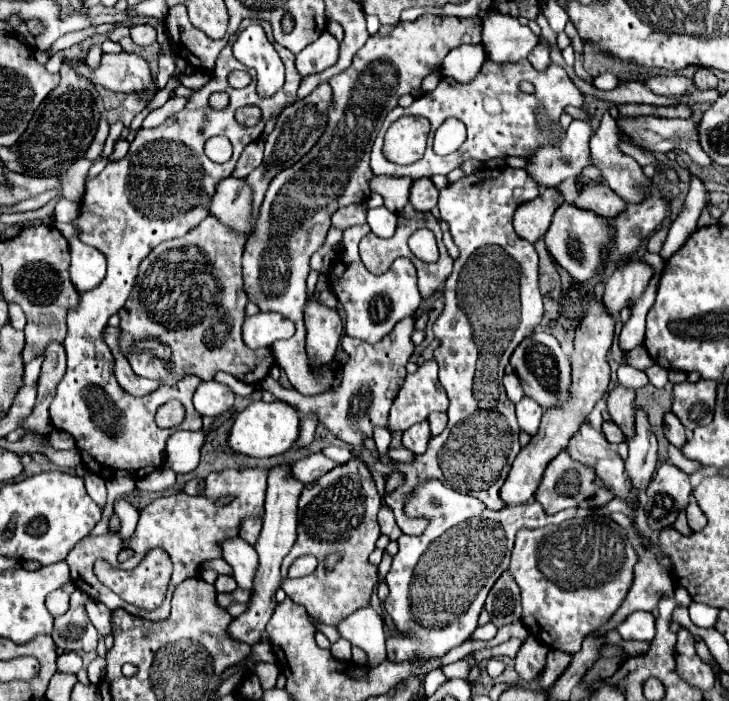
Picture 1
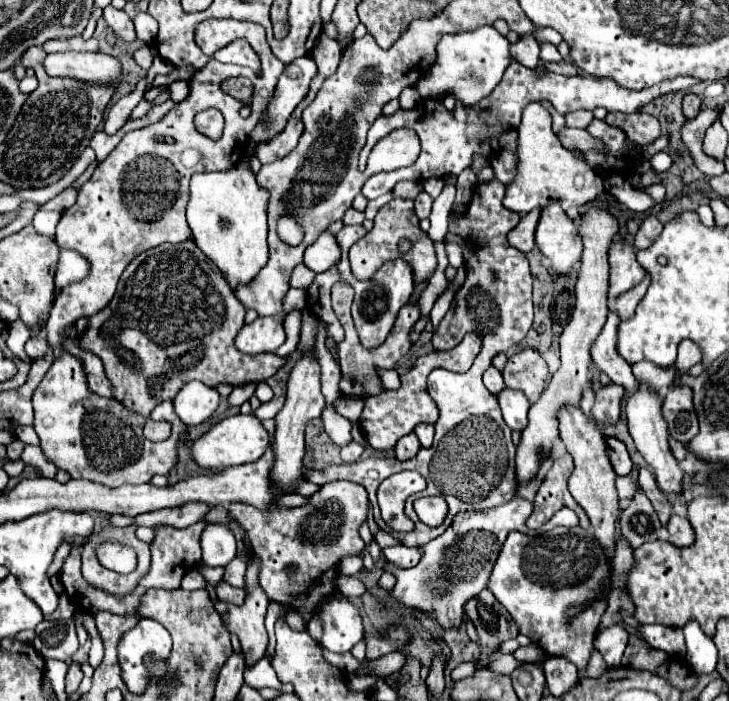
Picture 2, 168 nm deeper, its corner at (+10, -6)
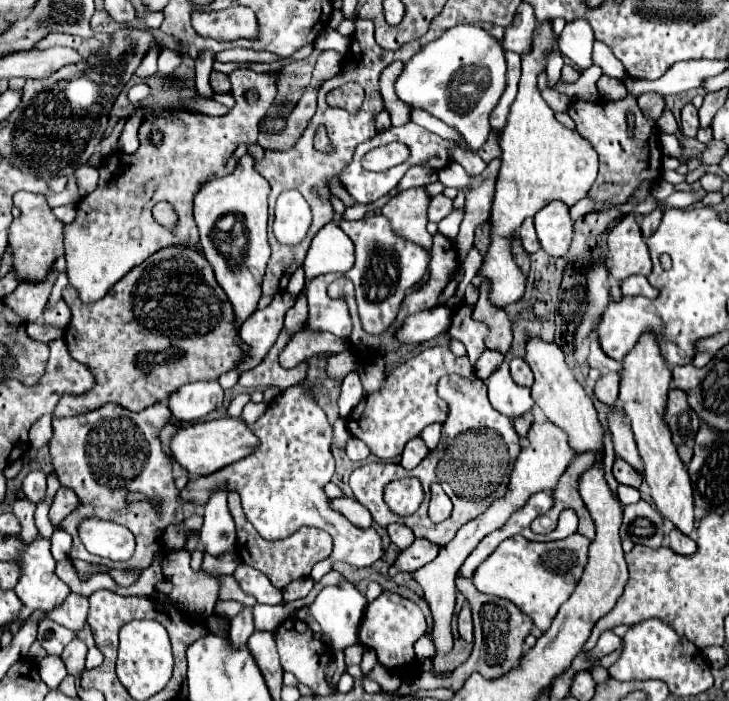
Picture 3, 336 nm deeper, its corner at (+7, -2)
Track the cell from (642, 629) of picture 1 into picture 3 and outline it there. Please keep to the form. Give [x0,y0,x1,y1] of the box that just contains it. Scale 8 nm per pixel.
[585,630,621,658]

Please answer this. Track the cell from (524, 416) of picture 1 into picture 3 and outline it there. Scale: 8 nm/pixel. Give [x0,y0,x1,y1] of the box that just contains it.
[485,358,535,418]

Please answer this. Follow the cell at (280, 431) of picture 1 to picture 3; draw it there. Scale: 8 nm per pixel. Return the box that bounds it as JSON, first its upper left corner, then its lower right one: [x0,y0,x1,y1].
[171,418,257,476]

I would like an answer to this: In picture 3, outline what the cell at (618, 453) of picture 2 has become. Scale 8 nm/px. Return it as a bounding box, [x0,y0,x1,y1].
[613,458,643,488]

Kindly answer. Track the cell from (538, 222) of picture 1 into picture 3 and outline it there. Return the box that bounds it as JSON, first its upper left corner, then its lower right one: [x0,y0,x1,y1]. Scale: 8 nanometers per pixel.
[519,218,541,254]

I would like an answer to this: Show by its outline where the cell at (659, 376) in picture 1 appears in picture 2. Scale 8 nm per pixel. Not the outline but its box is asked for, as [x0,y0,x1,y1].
[592,312,638,392]

